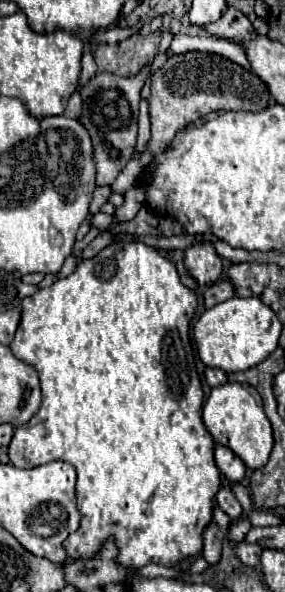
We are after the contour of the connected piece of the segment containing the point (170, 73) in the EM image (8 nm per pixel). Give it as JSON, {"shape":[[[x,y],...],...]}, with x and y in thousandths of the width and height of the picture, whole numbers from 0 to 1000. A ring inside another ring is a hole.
{"shape":[[[656,88],[656,91],[628,91],[628,95],[600,95],[586,98],[586,105],[537,122],[530,128],[530,162],[523,162],[523,196],[530,196],[530,243],[523,243],[523,257],[488,270],[488,277],[467,277],[474,284],[439,280],[411,304],[389,311],[389,321],[411,328],[439,328],[467,307],[481,304],[481,297],[495,294],[495,280],[509,280],[537,260],[572,257],[572,250],[614,233],[621,220],[635,220],[642,213],[705,203],[712,196],[726,196],[747,186],[846,186],[846,189],[902,189],[937,182],[944,176],[944,152],[937,145],[874,118],[846,115],[839,108],[768,95],[768,91],[726,91],[726,88]]]}

